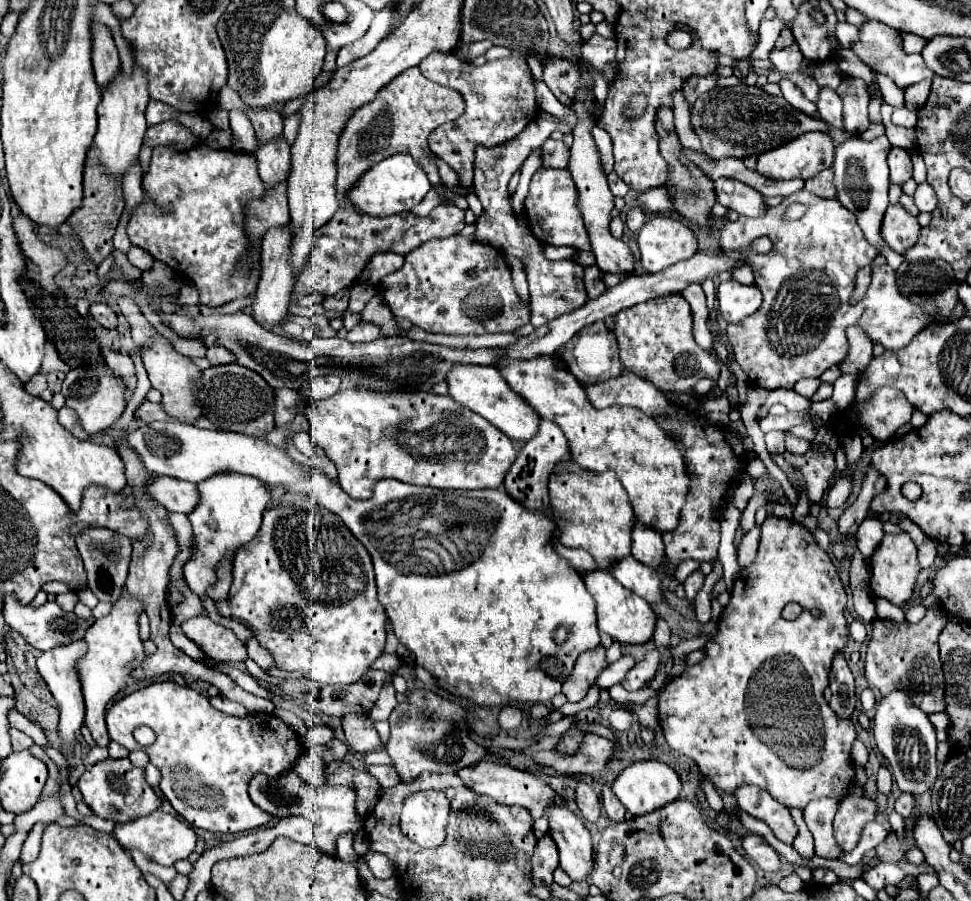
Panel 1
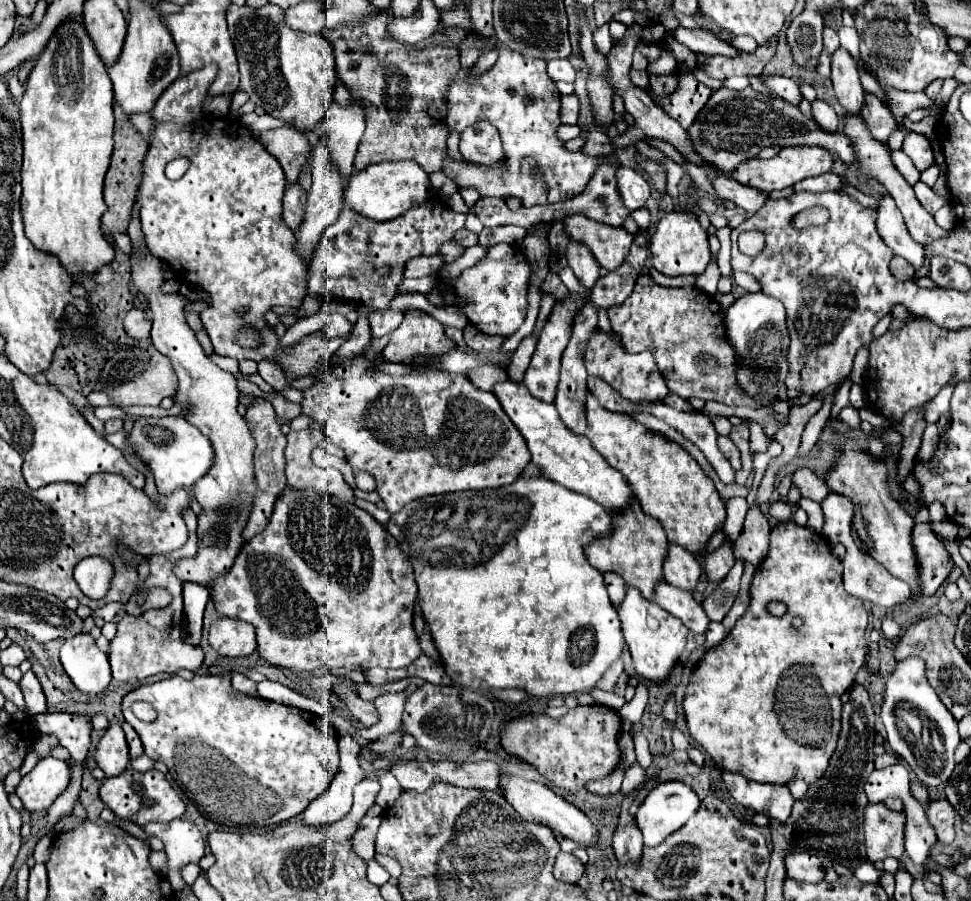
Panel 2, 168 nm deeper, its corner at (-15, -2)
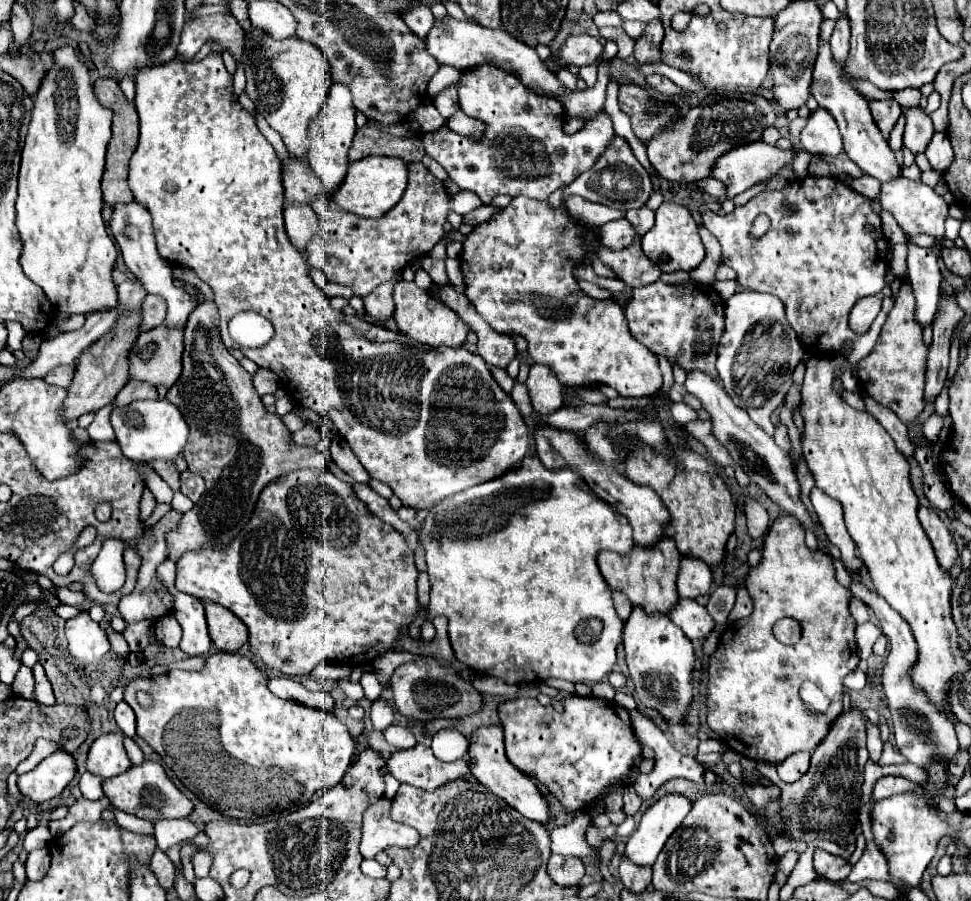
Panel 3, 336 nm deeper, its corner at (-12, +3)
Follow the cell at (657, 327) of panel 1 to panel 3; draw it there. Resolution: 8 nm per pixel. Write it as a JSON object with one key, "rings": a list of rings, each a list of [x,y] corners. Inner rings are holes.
{"rings":[[[657,280],[653,284],[633,288],[633,296],[623,304],[629,330],[635,340],[645,344],[651,352],[665,356],[671,366],[679,366],[685,372],[705,372],[717,378],[715,360],[717,344],[723,336],[723,310],[725,302],[713,286],[699,282],[665,284]],[[699,324],[705,324],[705,332],[697,332]]]}

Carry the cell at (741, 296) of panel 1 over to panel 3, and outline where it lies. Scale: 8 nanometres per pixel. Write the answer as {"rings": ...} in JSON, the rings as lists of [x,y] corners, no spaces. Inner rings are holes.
{"rings":[[[751,290],[735,292],[725,302],[725,332],[721,336],[721,344],[717,348],[717,372],[725,386],[725,392],[731,396],[731,400],[745,408],[745,412],[769,434],[773,436],[773,422],[771,414],[785,402],[785,396],[791,388],[791,374],[795,366],[801,362],[801,342],[789,322],[785,320],[785,308],[781,300],[773,294],[761,294]]]}

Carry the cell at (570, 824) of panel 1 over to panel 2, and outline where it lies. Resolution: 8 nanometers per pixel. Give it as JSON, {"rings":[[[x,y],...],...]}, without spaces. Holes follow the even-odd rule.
{"rings":[[[512,775],[502,777],[500,787],[502,787],[504,799],[520,813],[520,817],[524,821],[532,821],[532,823],[552,827],[556,833],[562,833],[566,839],[572,839],[580,845],[594,845],[598,841],[598,833],[596,833],[596,827],[592,825],[592,821],[580,809],[576,809],[572,803],[568,803],[560,795],[556,795],[550,787],[536,783],[536,781],[518,779],[518,777],[512,777]]]}

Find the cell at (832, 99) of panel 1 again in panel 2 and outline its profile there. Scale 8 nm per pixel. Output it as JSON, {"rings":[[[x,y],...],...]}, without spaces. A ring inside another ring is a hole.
{"rings":[[[838,47],[832,53],[832,85],[834,85],[836,99],[840,101],[844,111],[858,113],[860,107],[864,105],[860,67],[844,47]]]}

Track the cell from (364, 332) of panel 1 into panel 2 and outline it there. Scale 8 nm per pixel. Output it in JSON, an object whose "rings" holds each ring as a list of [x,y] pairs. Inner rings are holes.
{"rings":[[[382,309],[382,311],[372,311],[368,317],[372,327],[372,337],[384,337],[400,325],[400,321],[404,319],[404,313],[396,309]]]}

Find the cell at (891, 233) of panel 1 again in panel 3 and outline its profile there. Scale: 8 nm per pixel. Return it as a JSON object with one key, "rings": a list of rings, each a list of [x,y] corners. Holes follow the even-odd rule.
{"rings":[[[821,42],[819,46],[819,56],[813,68],[813,82],[811,82],[811,94],[815,96],[815,100],[819,102],[819,106],[827,108],[833,118],[839,124],[841,136],[843,136],[843,144],[845,144],[845,152],[847,156],[869,176],[877,178],[879,182],[889,182],[889,180],[897,180],[897,176],[901,176],[901,166],[897,164],[893,150],[889,148],[887,140],[881,136],[877,124],[871,118],[869,112],[869,102],[853,88],[849,88],[849,84],[845,84],[839,66],[833,62],[829,44]]]}

